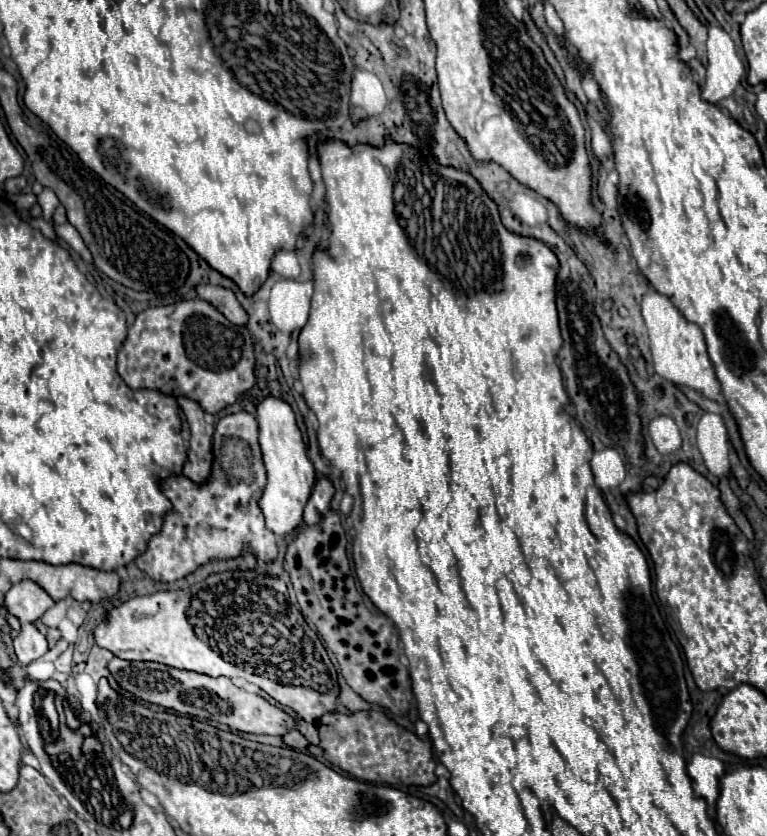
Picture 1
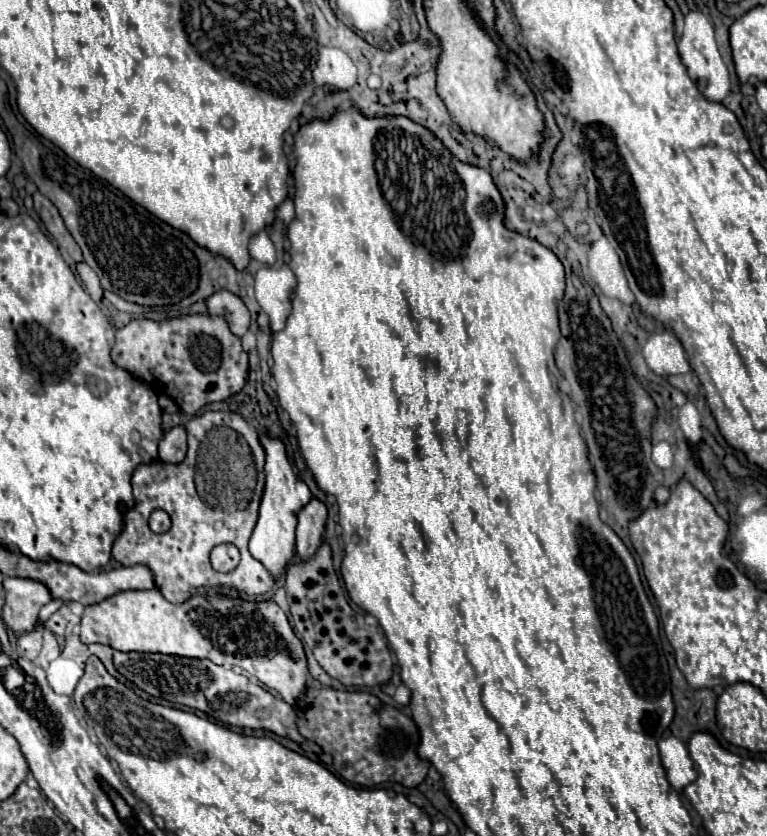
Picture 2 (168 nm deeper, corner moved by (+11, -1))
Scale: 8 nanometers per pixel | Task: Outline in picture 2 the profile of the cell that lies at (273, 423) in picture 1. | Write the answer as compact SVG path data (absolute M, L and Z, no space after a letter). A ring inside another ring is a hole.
M262 433L260 443L266 451L266 465L264 465L266 483L264 483L264 493L262 493L262 501L260 501L258 521L256 521L254 533L250 537L250 553L256 559L260 559L264 563L264 567L268 567L268 571L274 579L278 579L280 571L286 567L286 563L292 559L292 553L294 553L296 515L298 515L300 507L304 507L308 503L308 499L312 499L312 493L308 489L308 485L294 473L294 467L286 455L286 447L278 437Z

